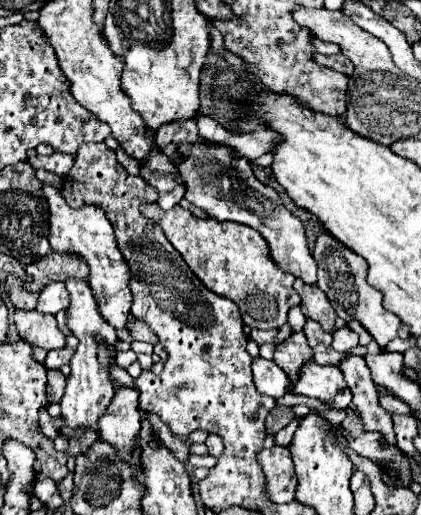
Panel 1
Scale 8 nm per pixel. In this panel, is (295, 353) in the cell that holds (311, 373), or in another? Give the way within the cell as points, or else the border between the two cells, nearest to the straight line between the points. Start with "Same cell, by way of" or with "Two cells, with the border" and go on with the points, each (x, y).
Two cells, with the border (293, 383), (296, 383), (298, 382), (298, 380), (300, 380), (301, 369), (303, 368), (303, 365), (306, 365), (307, 361), (313, 359)

